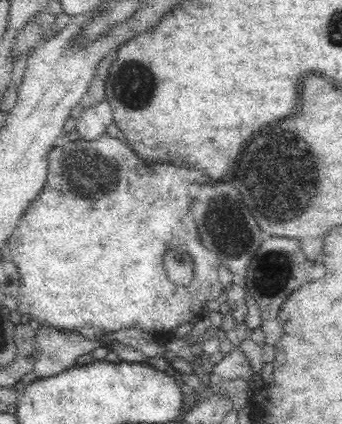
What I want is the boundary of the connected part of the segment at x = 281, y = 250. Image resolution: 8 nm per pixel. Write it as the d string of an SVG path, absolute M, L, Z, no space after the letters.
M272 236L258 247L258 252L249 266L246 284L251 289L253 297L261 312L260 326L265 333L265 343L273 345L281 337L281 326L277 321L278 311L282 303L303 283L310 283L326 273L322 260L311 261L306 258L300 241L295 237Z

